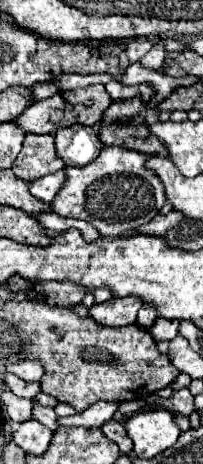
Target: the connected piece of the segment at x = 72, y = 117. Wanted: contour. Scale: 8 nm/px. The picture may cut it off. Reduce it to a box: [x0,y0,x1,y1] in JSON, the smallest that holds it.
[16,84,112,134]

